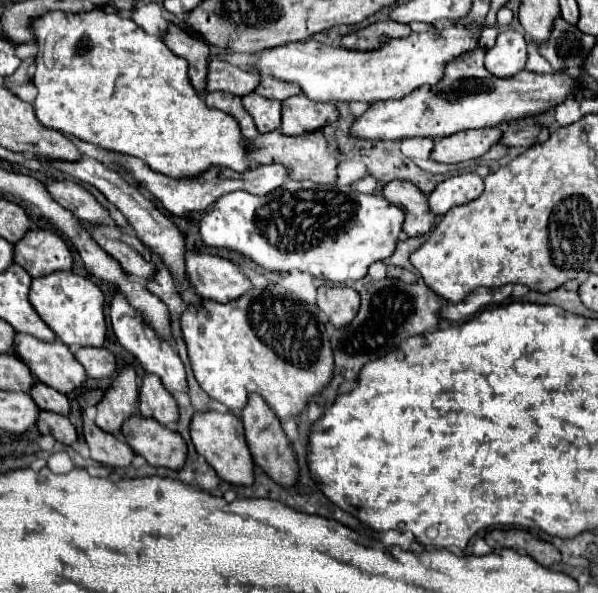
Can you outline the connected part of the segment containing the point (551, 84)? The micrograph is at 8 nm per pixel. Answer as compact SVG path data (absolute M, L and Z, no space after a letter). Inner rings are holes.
M477 47L457 59L453 59L445 77L439 85L423 85L399 101L381 101L371 105L351 127L355 137L365 139L409 139L409 137L429 137L439 139L467 129L495 127L501 121L519 119L525 115L535 115L557 107L567 99L569 93L579 93L579 85L573 77L547 73L537 75L531 71L521 71L513 77L495 77L483 65L485 49Z

